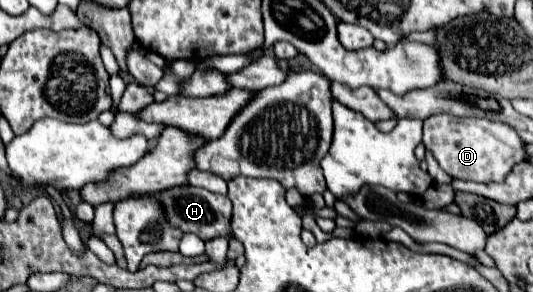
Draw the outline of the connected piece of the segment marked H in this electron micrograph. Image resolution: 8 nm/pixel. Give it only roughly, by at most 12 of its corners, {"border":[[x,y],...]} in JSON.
{"border":[[192,185],[154,195],[176,229],[228,235],[232,203]]}

